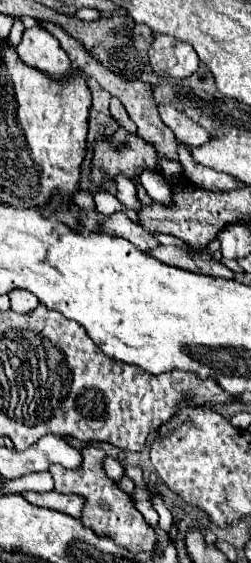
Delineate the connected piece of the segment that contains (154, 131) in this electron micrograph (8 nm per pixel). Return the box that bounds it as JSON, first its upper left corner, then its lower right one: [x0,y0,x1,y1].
[42,23,178,161]

